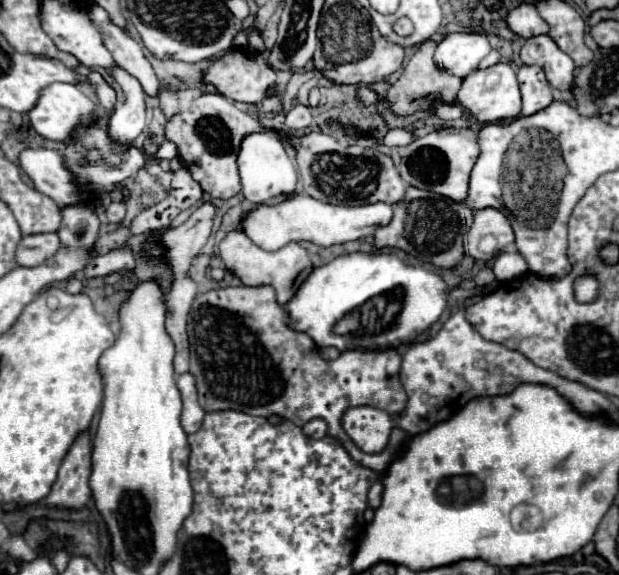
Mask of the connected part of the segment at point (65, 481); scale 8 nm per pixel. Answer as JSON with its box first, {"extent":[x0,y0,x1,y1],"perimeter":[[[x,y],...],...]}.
{"extent":[45,433,91,511],"perimeter":[[[81,433],[75,445],[69,449],[67,457],[59,467],[57,481],[51,487],[51,493],[45,499],[49,507],[63,507],[67,511],[83,509],[91,499],[91,447],[89,447],[89,433]]]}

